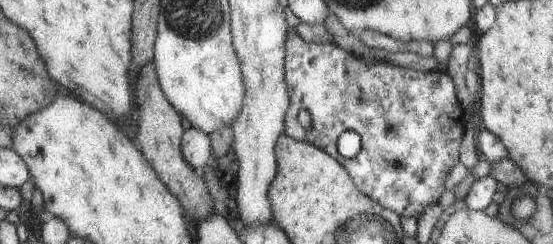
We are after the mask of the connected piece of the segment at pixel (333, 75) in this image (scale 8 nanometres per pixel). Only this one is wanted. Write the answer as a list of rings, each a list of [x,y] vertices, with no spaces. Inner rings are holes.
[[[289,28],[285,72],[291,98],[285,128],[288,136],[325,149],[350,174],[358,192],[399,216],[417,220],[417,216],[421,216],[427,207],[438,202],[445,190],[444,181],[449,168],[453,168],[459,161],[463,136],[464,110],[461,110],[455,98],[455,88],[447,74],[437,69],[422,72],[388,63],[369,64],[361,60],[361,57],[345,52],[333,42],[305,42],[296,28]],[[301,110],[309,114],[309,130],[299,124],[297,116]],[[343,131],[353,131],[361,139],[361,148],[353,158],[343,158],[336,150],[339,132]]]

